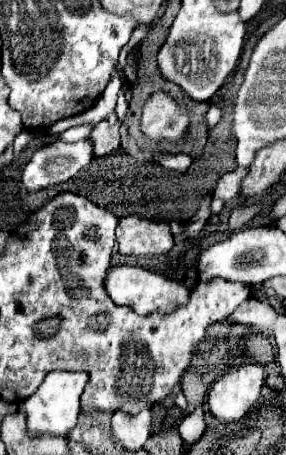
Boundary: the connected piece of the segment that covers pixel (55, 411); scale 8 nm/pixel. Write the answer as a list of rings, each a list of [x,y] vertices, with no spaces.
[[[51,372],[45,376],[41,388],[29,396],[27,400],[19,402],[19,412],[27,416],[27,432],[31,438],[49,436],[67,436],[71,428],[75,428],[79,418],[79,396],[87,382],[85,372]]]

